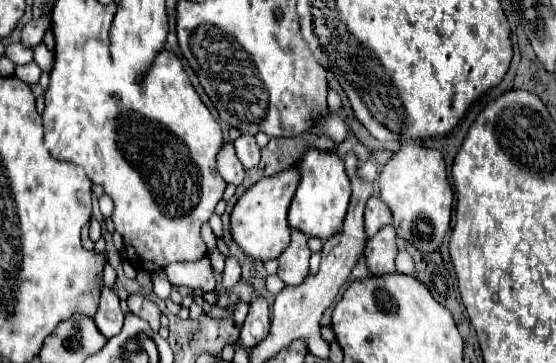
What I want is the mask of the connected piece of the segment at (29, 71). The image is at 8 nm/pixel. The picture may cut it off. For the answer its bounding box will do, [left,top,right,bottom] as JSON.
[16,61,42,85]

